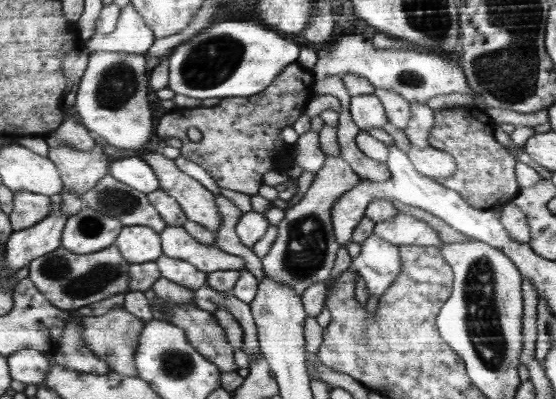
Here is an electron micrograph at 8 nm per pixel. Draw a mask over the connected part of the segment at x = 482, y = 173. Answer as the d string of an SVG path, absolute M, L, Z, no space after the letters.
M452 106L434 110L434 125L429 133L428 143L433 148L454 156L456 169L452 177L437 182L448 189L456 190L477 209L494 209L516 200L522 189L516 181L517 160L505 146L500 145L492 135L492 122L485 109L477 106Z

